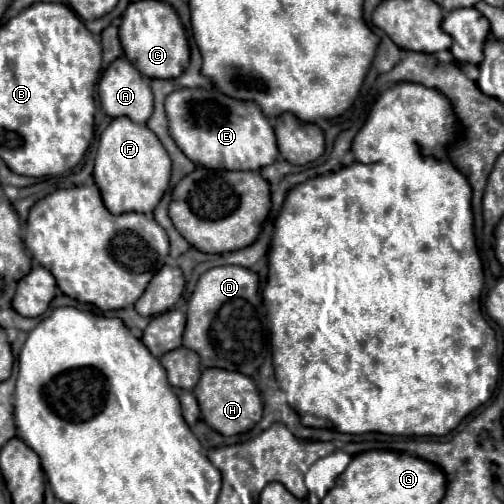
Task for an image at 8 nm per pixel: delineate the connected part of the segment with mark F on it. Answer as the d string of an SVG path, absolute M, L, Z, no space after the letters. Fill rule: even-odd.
M128 117L112 119L100 135L98 155L94 161L94 183L100 189L106 209L114 215L138 211L152 213L170 183L170 157L158 137L146 127L136 125Z

